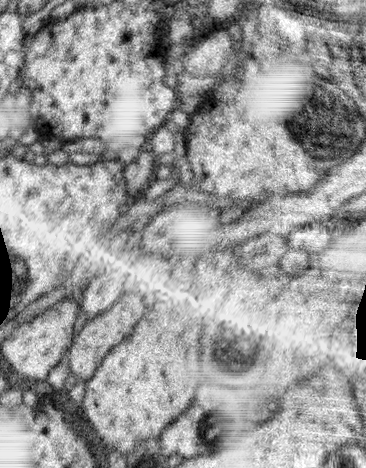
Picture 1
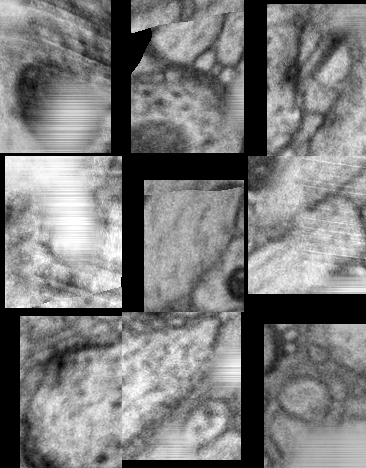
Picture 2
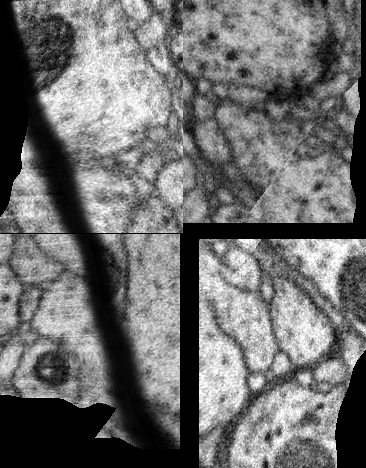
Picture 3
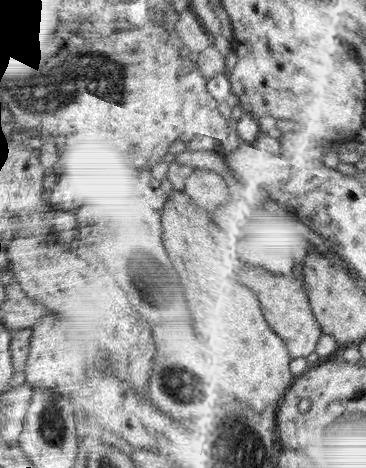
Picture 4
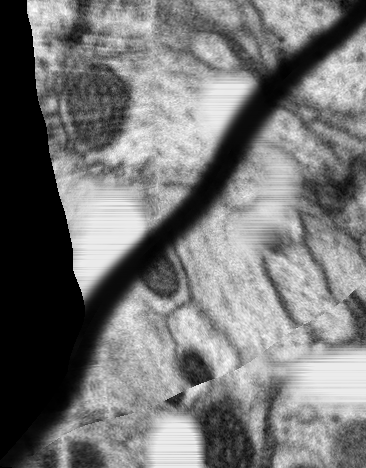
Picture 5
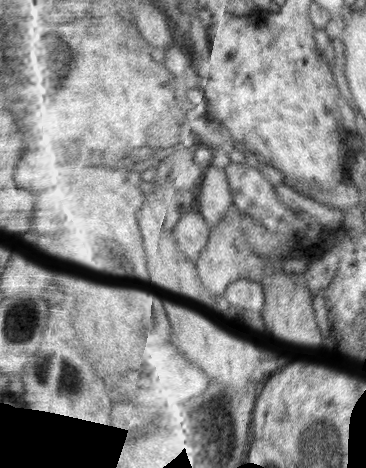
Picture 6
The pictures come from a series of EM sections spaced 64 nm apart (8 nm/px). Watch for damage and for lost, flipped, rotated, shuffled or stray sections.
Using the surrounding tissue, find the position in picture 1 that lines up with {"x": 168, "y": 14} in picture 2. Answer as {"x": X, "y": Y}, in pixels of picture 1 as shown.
{"x": 64, "y": 313}

